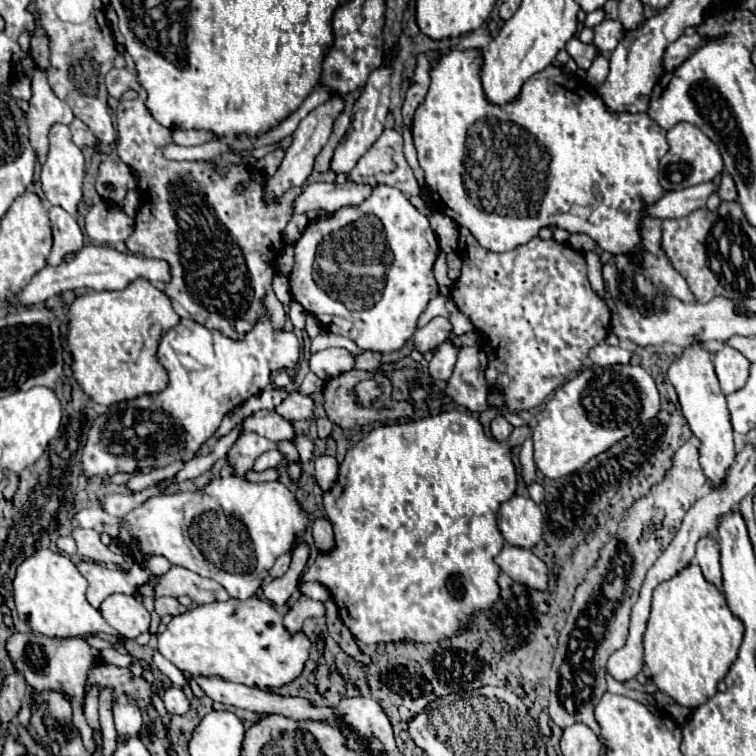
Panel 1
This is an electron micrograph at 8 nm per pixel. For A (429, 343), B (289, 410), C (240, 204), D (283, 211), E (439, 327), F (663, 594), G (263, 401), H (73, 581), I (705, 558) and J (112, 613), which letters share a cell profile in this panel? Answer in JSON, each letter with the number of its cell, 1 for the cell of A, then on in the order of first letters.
{"A":1,"B":2,"C":3,"D":3,"E":1,"F":4,"G":5,"H":6,"I":7,"J":8}

